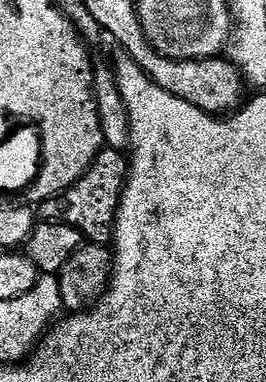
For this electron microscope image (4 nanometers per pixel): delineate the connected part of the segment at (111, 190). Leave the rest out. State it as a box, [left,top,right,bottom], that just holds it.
[64,148,128,247]

